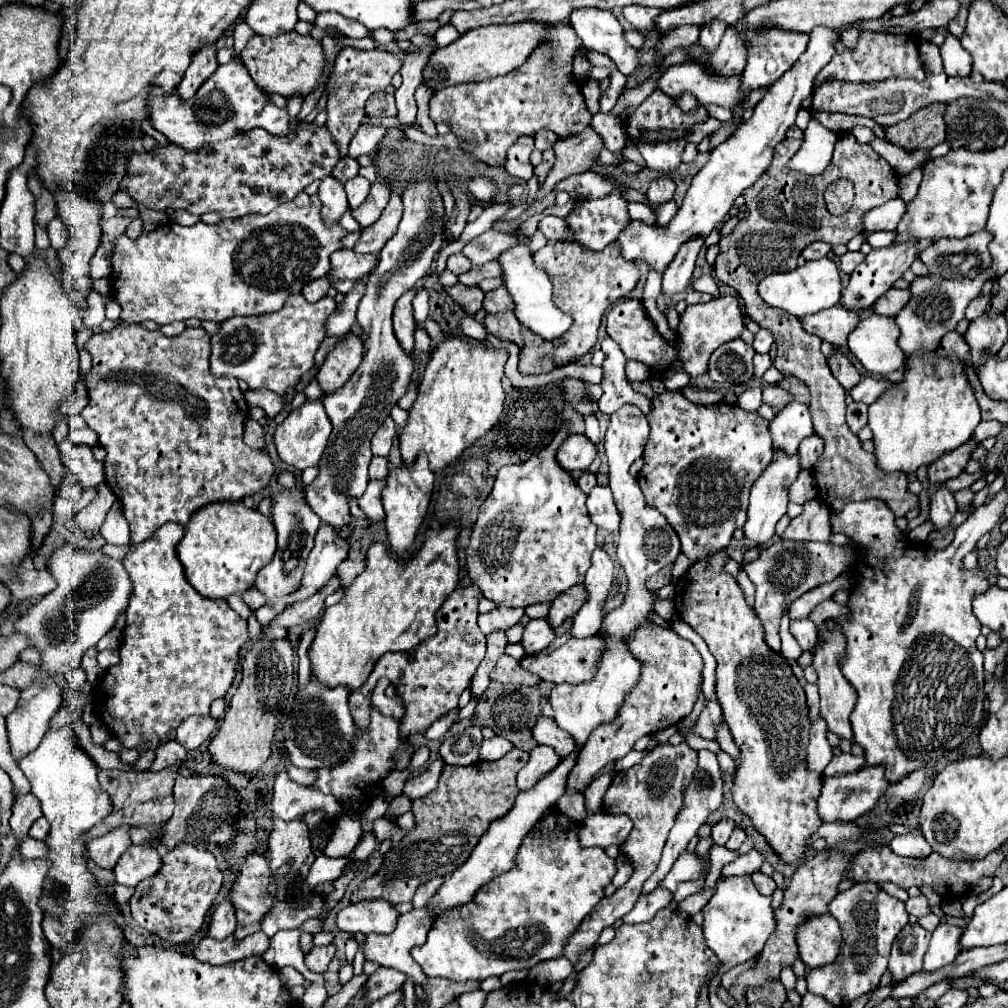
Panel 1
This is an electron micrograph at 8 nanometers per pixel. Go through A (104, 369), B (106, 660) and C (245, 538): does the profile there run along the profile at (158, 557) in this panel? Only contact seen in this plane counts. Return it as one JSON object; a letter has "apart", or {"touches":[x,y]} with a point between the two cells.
{"A":{"touches":[158,528]},"B":{"touches":[117,663]},"C":{"touches":[185,575]}}

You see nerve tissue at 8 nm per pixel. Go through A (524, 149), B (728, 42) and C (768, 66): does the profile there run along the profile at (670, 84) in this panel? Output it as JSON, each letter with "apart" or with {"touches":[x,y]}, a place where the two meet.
{"A":"apart","B":{"touches":[726,76]},"C":{"touches":[739,85]}}

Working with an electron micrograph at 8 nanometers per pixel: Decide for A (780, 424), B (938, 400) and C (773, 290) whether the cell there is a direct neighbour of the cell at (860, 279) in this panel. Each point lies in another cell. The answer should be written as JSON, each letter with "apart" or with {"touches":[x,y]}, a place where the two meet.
{"A":"apart","B":"apart","C":{"touches":[840,292]}}

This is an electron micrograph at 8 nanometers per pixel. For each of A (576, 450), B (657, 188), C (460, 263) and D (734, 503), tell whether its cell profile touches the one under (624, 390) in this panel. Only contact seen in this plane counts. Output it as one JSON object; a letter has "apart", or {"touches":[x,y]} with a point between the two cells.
{"A":"apart","B":"apart","C":"apart","D":{"touches":[651,408]}}

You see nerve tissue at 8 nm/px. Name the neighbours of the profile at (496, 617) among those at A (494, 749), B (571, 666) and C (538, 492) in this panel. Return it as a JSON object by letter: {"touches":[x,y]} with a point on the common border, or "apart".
{"A":"apart","B":"apart","C":{"touches":[510,609]}}

